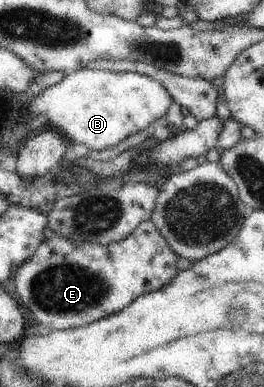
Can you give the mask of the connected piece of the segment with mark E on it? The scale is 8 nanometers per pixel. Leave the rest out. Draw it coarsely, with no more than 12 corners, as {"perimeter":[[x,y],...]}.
{"perimeter":[[151,220],[109,245],[53,233],[16,269],[35,326],[82,328],[177,273]]}

